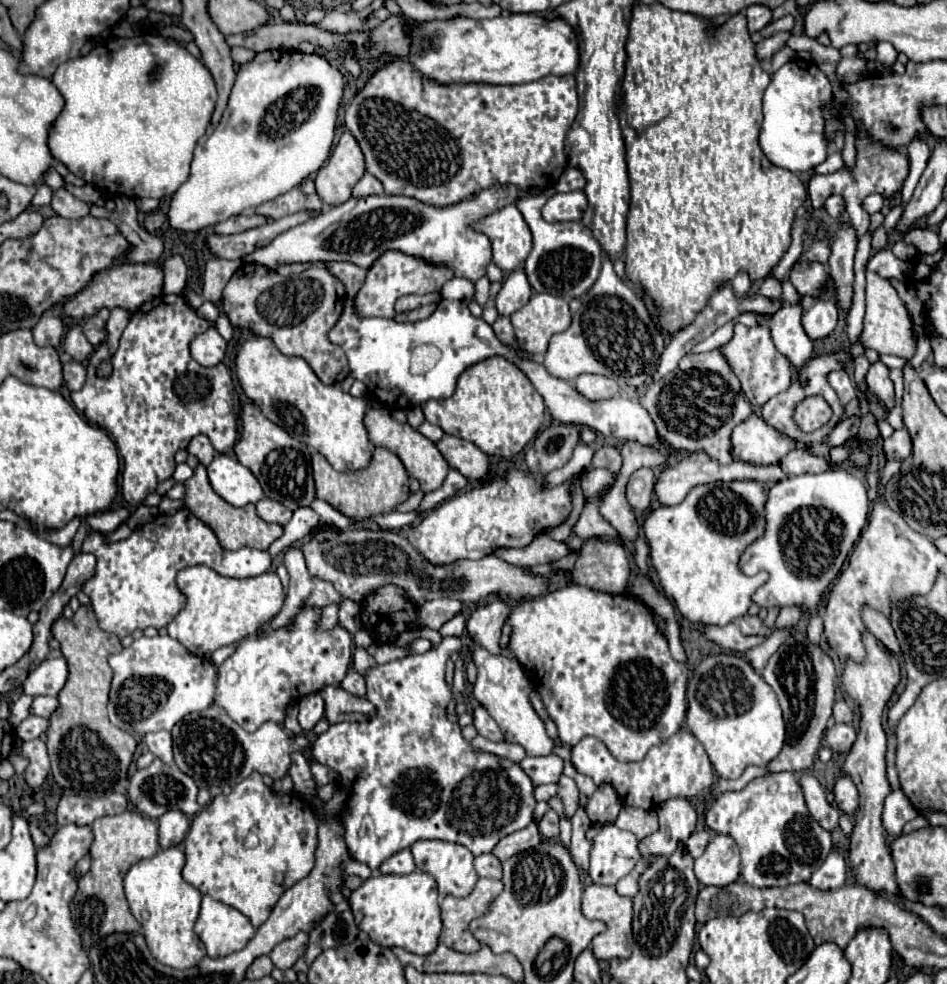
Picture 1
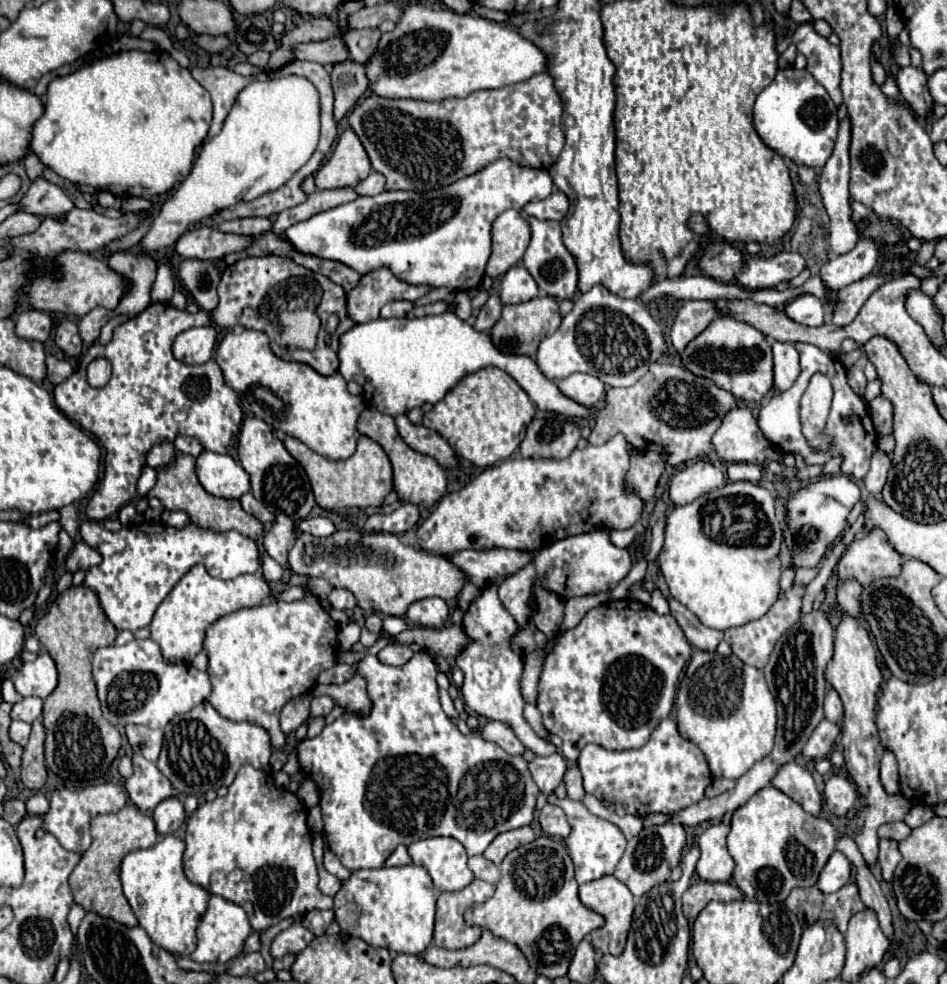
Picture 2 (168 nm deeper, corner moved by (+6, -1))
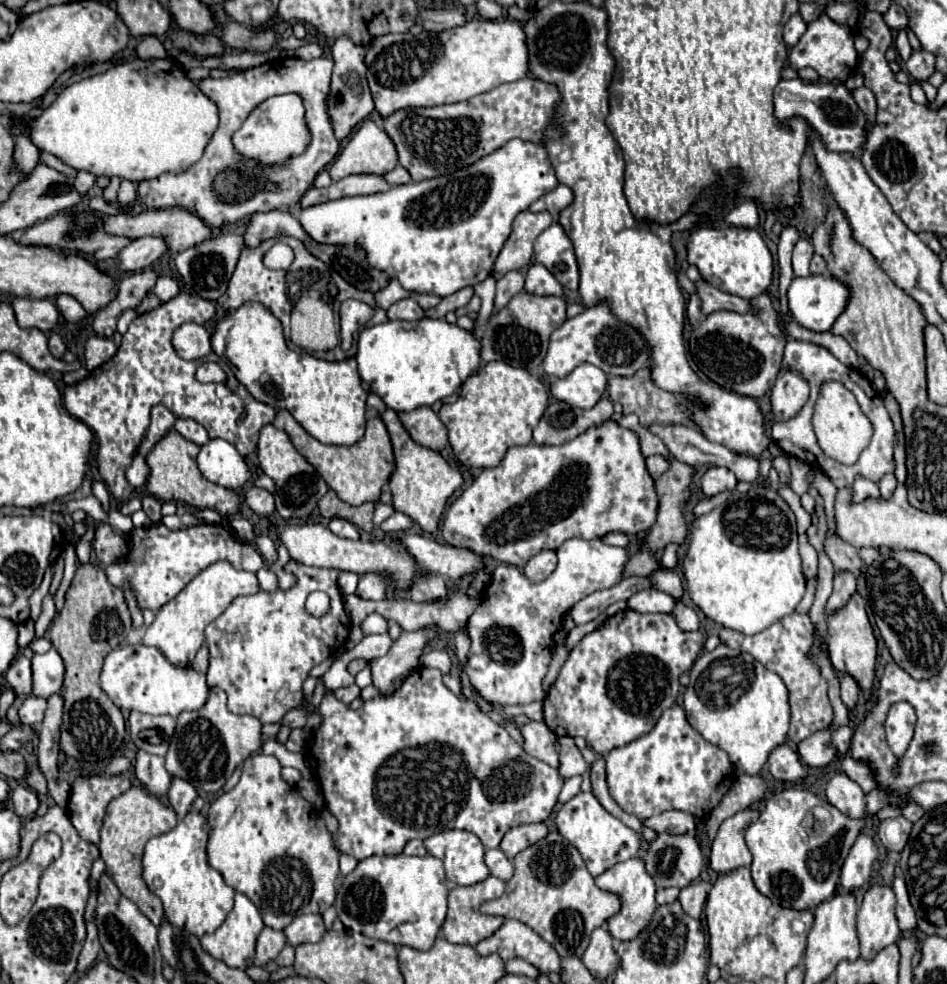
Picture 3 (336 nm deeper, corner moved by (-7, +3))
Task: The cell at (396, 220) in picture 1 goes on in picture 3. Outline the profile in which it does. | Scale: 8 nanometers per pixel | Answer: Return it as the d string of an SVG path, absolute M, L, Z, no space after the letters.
M514 137L490 155L470 167L458 169L458 175L444 175L424 181L410 181L396 185L390 191L364 195L364 197L342 197L320 205L310 205L300 211L300 225L318 243L330 245L360 245L366 251L368 263L374 269L388 273L404 289L412 293L428 293L448 297L464 287L474 287L484 281L494 267L494 261L512 233L512 221L520 211L526 211L530 203L540 199L544 193L558 185L548 153L534 141Z

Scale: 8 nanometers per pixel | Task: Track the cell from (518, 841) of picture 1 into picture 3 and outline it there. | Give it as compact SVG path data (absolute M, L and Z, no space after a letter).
M532 823L532 825L520 825L520 827L512 827L502 843L500 843L500 849L506 853L508 859L514 859L516 853L524 851L528 845L534 845L536 841L544 839L548 833L546 825L544 823Z

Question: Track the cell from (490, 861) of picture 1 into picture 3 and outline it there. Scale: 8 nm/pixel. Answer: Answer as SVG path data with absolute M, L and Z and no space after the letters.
M488 849L486 851L486 865L490 869L490 875L494 875L502 881L508 881L514 873L512 863L508 861L508 857L500 849Z

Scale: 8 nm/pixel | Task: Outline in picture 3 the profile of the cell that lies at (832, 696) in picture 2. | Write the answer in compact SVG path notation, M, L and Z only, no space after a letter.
M844 673L844 675L840 677L840 693L842 693L844 705L846 705L848 709L852 709L852 707L856 705L856 701L858 701L858 695L860 695L860 687L858 687L856 679Z

